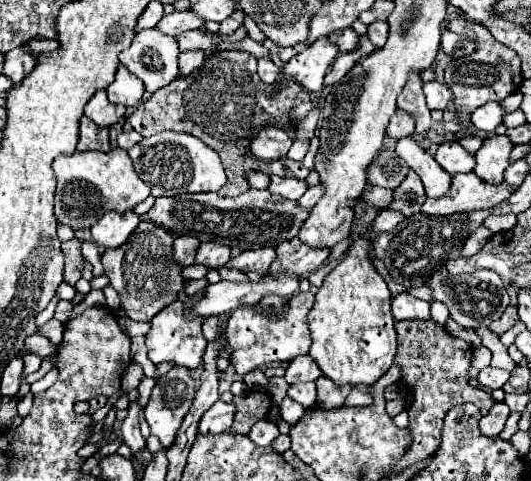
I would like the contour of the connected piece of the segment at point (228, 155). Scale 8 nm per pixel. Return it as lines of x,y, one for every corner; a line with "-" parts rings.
220,50
218,54
212,56
212,60
206,60
202,64
202,68
190,76
182,76
176,78
174,82
170,82
168,86
164,86
162,90
150,94
140,108
136,108
124,122
124,130
136,130
142,136
152,136
156,132
162,130
178,130
178,132
186,132
192,136
198,136
202,142
206,142
210,148
214,148
224,164
228,182
218,190
218,194
222,196
238,196
242,194
246,188
250,188
248,184
248,174
250,172
264,172
264,174
278,174
278,176
288,176
288,178
298,178
298,180
306,180
306,176
310,174
310,170
304,166
304,162
296,162
296,160
274,160
274,162
262,162
262,158
254,158
254,154
250,154
250,142
254,140
254,134
258,134
258,130
262,130
264,126
282,126
286,130
296,132
296,124
312,110
312,100
308,96
308,92
298,86
298,84
286,84
286,88
280,90
280,94
268,98
266,94
272,90
272,86
264,84
258,74
256,74
256,58
248,52
240,52
240,50

